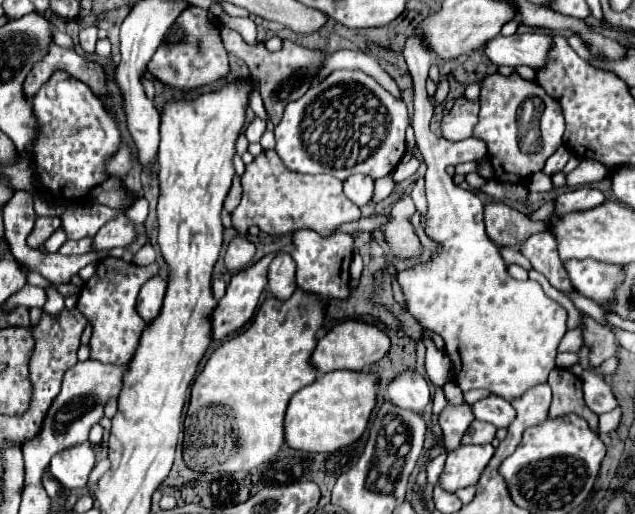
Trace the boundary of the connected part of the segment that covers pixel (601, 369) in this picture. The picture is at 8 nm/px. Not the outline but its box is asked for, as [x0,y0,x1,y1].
[581,357,617,415]

